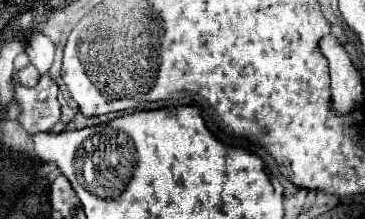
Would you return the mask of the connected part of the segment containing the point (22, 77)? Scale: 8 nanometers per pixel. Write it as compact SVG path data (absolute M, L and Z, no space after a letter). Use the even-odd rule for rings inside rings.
M26 66L16 74L16 80L20 80L24 86L36 86L36 82L40 80L40 72L34 66Z

